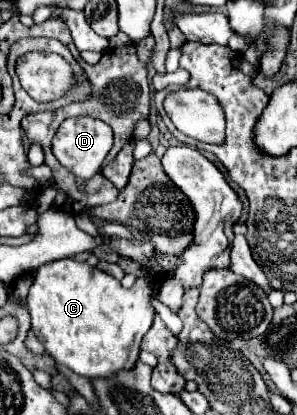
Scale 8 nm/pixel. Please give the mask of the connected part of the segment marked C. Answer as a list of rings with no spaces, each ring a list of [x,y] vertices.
[[[63,258],[47,262],[33,274],[33,284],[27,296],[27,308],[31,314],[31,328],[51,358],[59,364],[71,368],[79,376],[87,378],[107,378],[119,370],[131,370],[139,358],[139,346],[143,336],[153,324],[155,310],[151,306],[153,278],[137,278],[133,288],[123,288],[113,276],[89,266],[87,262],[77,262],[73,258]]]

